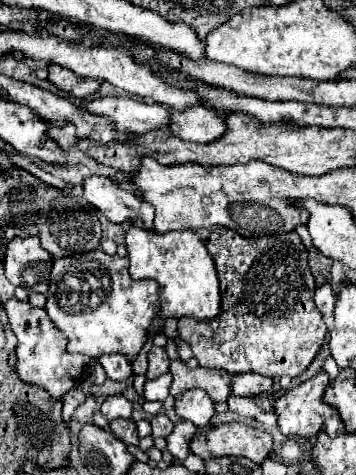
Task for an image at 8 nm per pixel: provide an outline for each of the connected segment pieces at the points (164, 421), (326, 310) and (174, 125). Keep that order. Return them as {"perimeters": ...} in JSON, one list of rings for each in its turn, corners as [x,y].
{"perimeters":[[[[164,412],[152,416],[150,424],[152,424],[152,436],[154,436],[154,438],[164,438],[164,436],[168,436],[168,434],[172,432],[172,426],[174,426]]],[[[324,284],[322,288],[316,290],[316,306],[322,310],[322,314],[332,314],[334,302],[336,302],[336,296],[334,296],[330,284]]],[[[196,104],[186,108],[184,112],[170,110],[170,130],[182,140],[190,142],[212,142],[220,138],[220,132],[226,130],[224,118],[220,118],[208,106]]]]}

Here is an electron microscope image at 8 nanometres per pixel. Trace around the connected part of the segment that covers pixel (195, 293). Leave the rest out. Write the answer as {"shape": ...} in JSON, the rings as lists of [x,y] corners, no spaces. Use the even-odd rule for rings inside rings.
{"shape":[[[132,225],[132,228],[126,232],[125,245],[130,258],[130,276],[134,280],[154,278],[160,284],[162,318],[192,316],[204,320],[220,314],[216,266],[212,256],[204,248],[204,242],[192,230],[154,234],[150,230]]]}

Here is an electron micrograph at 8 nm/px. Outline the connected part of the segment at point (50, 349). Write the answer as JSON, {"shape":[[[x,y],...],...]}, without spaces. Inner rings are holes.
{"shape":[[[10,298],[4,304],[4,310],[6,310],[10,326],[18,338],[14,368],[22,382],[38,386],[54,398],[64,398],[66,392],[70,392],[76,384],[80,384],[86,378],[86,370],[92,368],[94,358],[82,356],[82,354],[70,354],[66,350],[68,338],[64,336],[64,332],[60,332],[60,328],[56,324],[52,324],[52,320],[44,308],[36,308],[30,302],[20,302],[18,298]]]}

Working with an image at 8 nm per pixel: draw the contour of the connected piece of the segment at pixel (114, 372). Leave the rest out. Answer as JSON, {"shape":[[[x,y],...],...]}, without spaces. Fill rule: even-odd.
{"shape":[[[104,354],[98,358],[98,362],[112,380],[126,380],[132,376],[132,360],[128,360],[124,354]]]}

